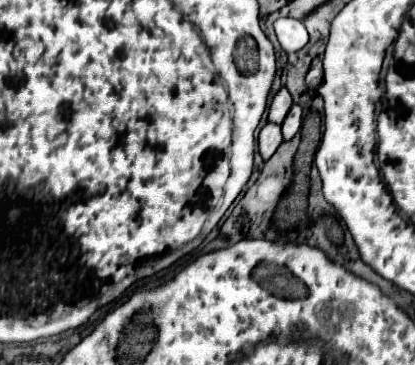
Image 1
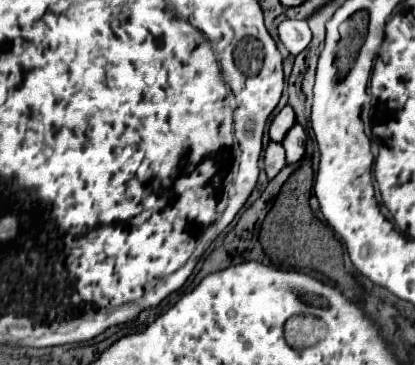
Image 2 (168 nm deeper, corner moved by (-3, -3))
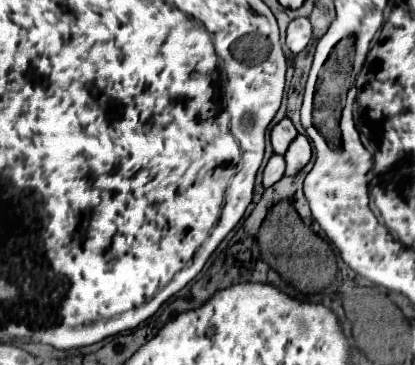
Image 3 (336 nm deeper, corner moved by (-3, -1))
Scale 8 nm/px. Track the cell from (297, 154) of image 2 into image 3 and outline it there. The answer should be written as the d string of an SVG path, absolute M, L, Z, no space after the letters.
M298 134L294 138L294 142L288 146L286 154L284 154L284 158L286 158L286 176L292 176L298 170L302 170L308 164L310 154L312 154L312 148L310 148L308 138L304 134Z

